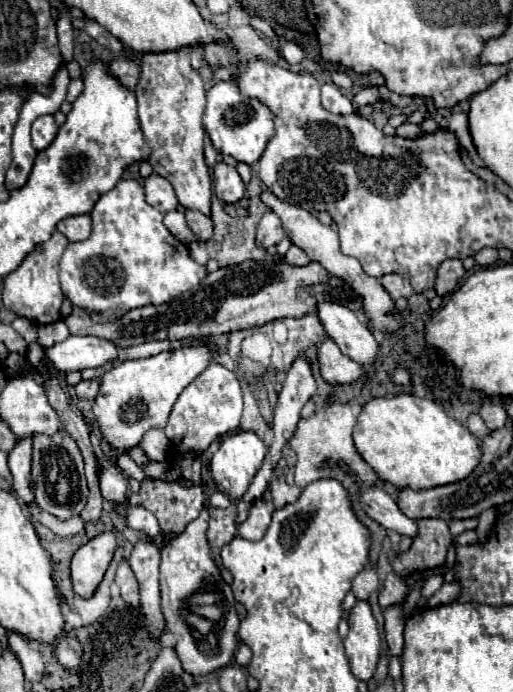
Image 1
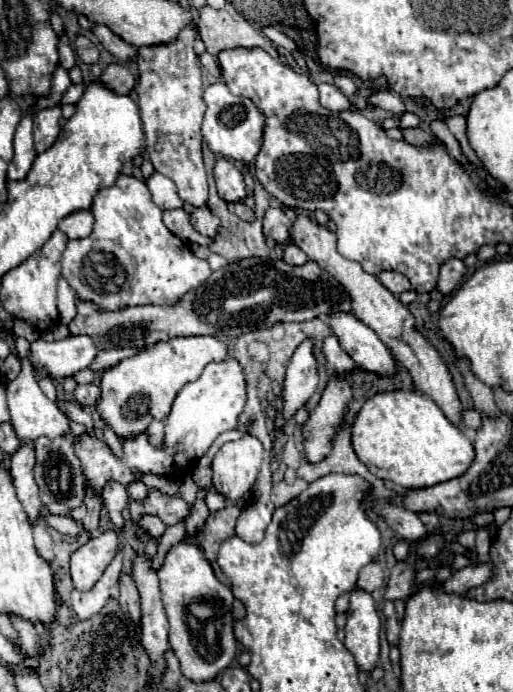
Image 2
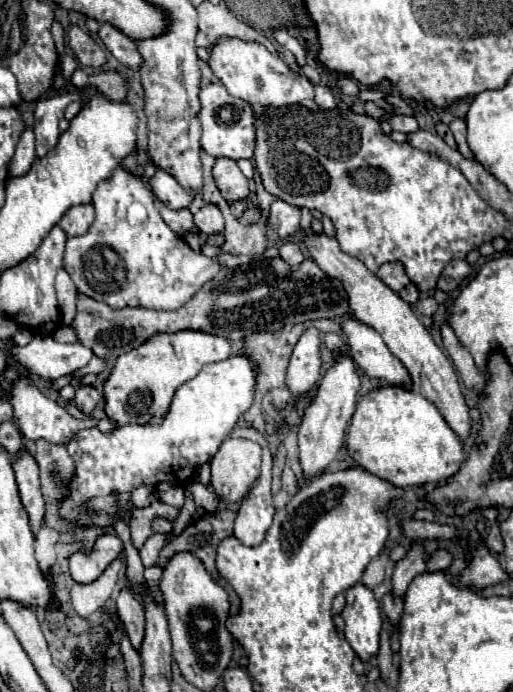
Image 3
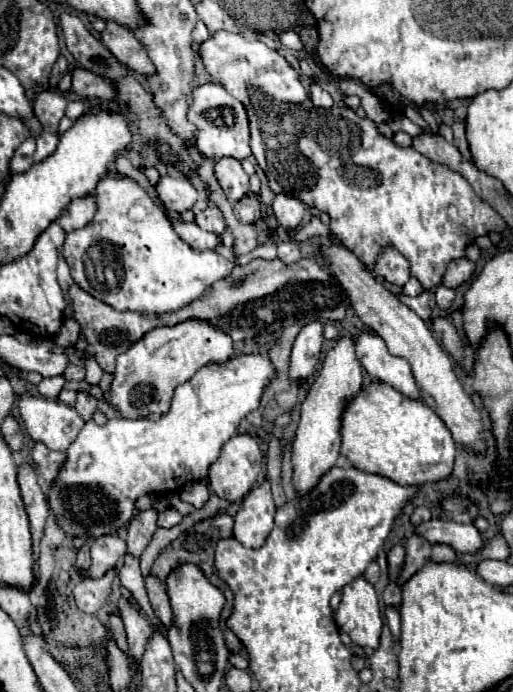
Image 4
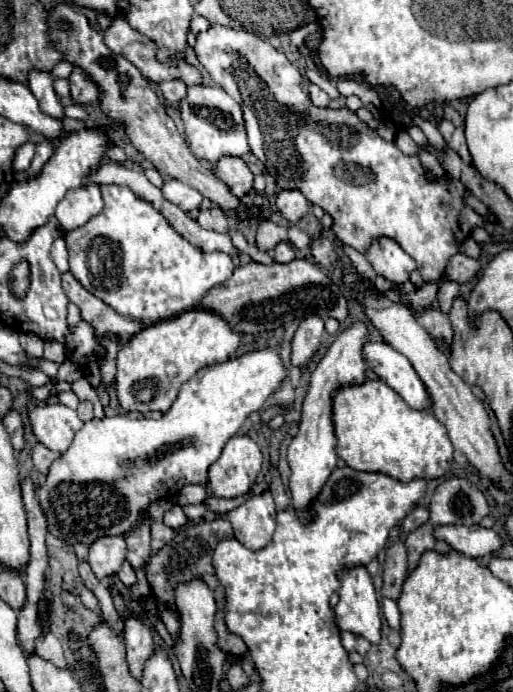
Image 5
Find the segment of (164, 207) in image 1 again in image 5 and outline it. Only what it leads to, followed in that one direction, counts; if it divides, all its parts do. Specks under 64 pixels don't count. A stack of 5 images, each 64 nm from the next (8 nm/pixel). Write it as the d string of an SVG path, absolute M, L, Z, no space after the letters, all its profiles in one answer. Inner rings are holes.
M164 180L162 194L166 200L176 204L180 210L190 212L190 210L200 210L202 204L202 194L196 192L194 188L182 184L180 180Z

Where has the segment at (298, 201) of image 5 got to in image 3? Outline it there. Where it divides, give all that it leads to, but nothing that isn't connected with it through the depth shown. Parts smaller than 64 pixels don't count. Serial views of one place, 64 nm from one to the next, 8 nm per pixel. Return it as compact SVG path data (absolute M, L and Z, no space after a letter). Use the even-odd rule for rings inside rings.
M276 198L270 206L268 222L278 232L278 236L284 240L284 238L292 236L298 230L298 226L300 226L300 208Z

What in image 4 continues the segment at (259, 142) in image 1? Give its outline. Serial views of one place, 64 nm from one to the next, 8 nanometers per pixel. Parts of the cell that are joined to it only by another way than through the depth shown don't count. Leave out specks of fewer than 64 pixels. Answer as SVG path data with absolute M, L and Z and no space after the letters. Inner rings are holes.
M202 84L192 88L192 102L188 106L188 122L196 126L196 150L212 160L220 160L222 156L230 156L236 160L244 160L250 156L250 130L244 106L230 96L220 84Z

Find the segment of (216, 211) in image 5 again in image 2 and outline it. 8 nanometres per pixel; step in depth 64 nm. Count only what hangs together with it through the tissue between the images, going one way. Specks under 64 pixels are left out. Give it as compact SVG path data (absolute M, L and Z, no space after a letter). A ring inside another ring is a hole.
M208 206L196 208L196 212L192 212L190 218L192 218L192 226L194 226L200 234L210 236L210 238L216 236L216 232L218 232L218 228L220 228L220 218L218 218L216 214L212 214Z

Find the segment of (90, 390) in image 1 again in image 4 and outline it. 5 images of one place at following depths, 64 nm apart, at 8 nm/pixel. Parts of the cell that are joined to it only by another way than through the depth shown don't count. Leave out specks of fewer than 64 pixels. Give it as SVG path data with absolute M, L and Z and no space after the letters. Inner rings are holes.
M78 392L76 412L78 412L84 420L90 420L90 418L92 418L96 406L98 406L98 400L96 400L92 394L88 394L88 392Z

